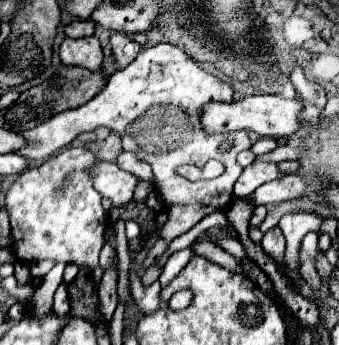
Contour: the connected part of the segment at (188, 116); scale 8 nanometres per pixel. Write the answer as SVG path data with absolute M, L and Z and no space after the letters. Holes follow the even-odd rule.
M157 44L143 50L125 70L115 72L109 78L107 86L87 104L65 110L63 114L55 114L39 126L21 132L21 136L25 138L25 146L19 148L17 154L29 162L35 162L53 156L53 152L73 142L79 132L93 132L101 126L119 132L123 140L123 150L135 152L153 168L155 192L161 196L161 202L167 208L167 222L161 230L161 238L169 246L171 240L189 232L201 218L213 214L215 210L225 212L231 206L233 184L243 172L235 156L241 150L249 150L253 146L253 140L245 130L211 136L203 134L203 128L199 126L199 110L209 100L233 102L231 86L201 70L181 48L171 44ZM227 140L231 142L229 150L221 150L221 144ZM211 158L221 160L225 166L225 172L219 178L189 182L175 172L175 168L181 164L195 164L203 168L205 162Z

